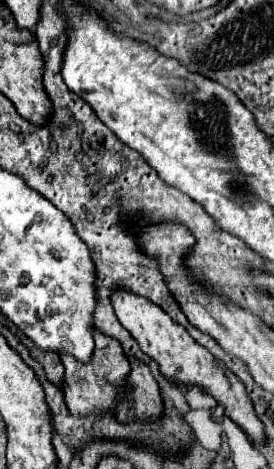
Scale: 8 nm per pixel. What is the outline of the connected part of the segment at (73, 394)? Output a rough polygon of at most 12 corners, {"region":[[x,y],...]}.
{"region":[[93,331],[89,365],[61,355],[71,413],[115,409],[129,361]]}

